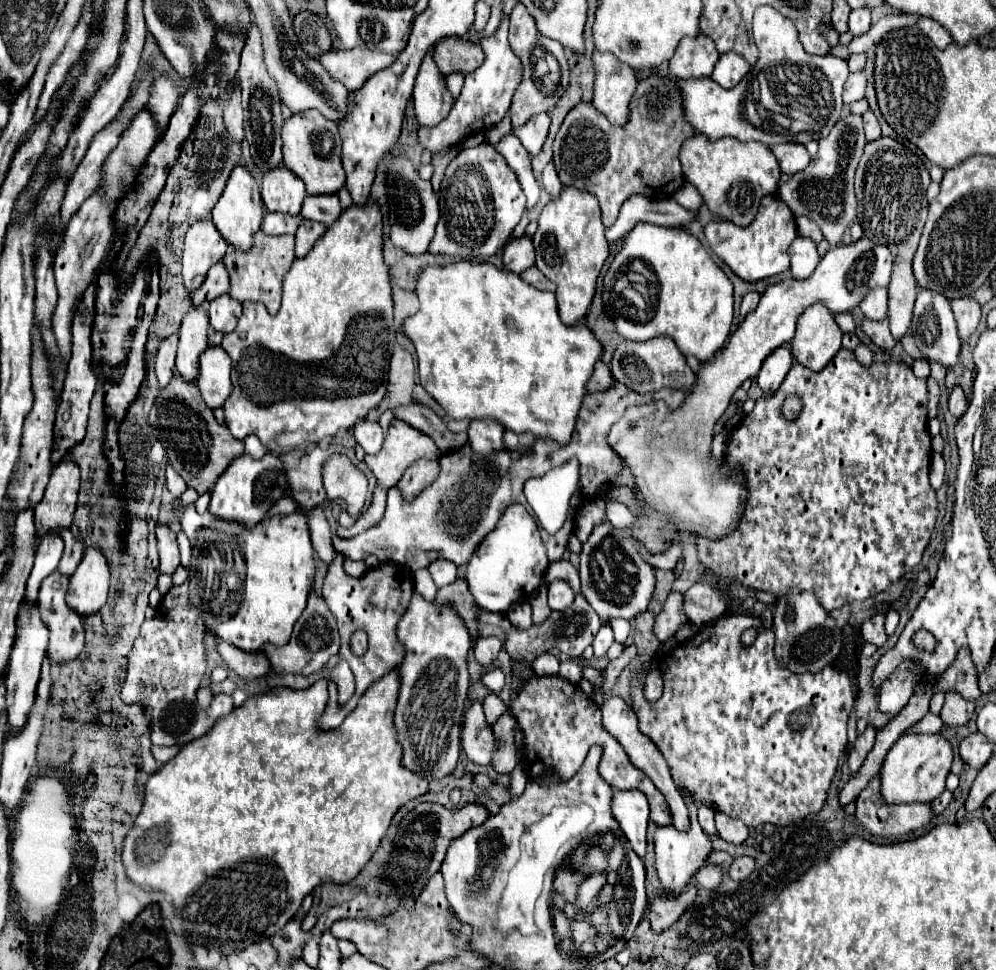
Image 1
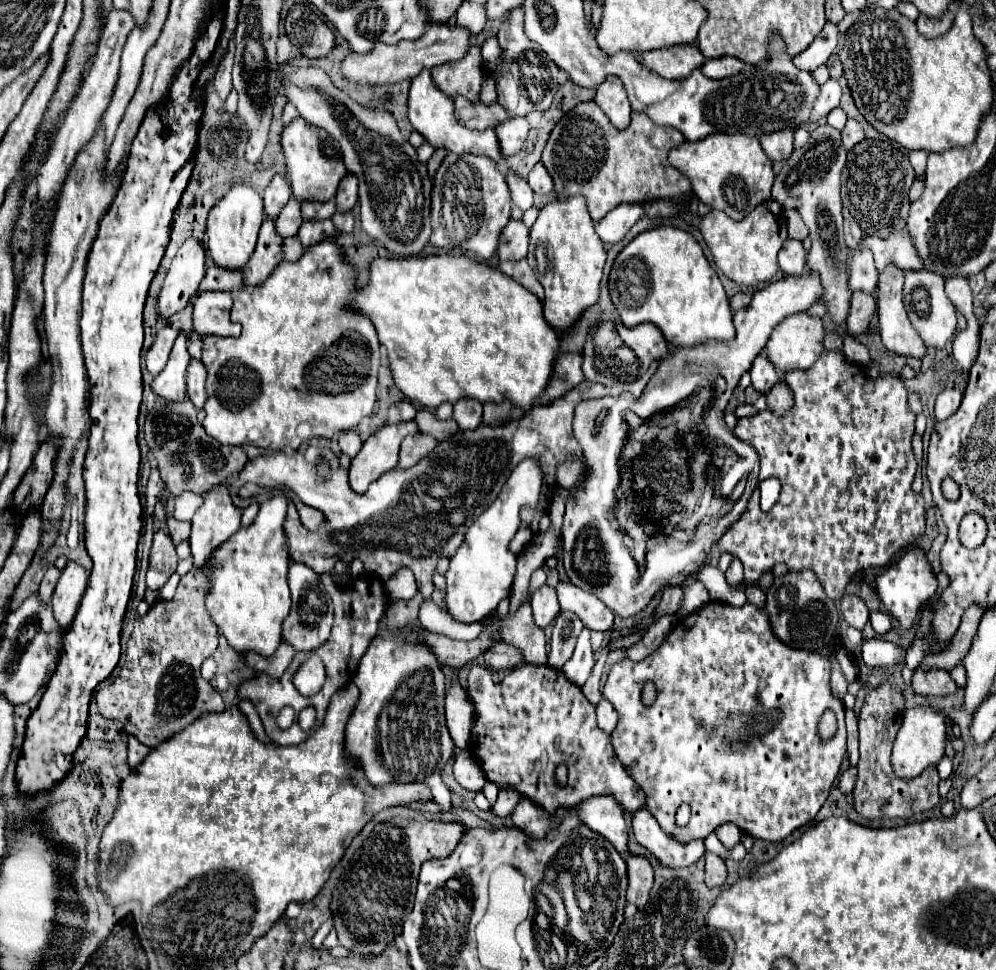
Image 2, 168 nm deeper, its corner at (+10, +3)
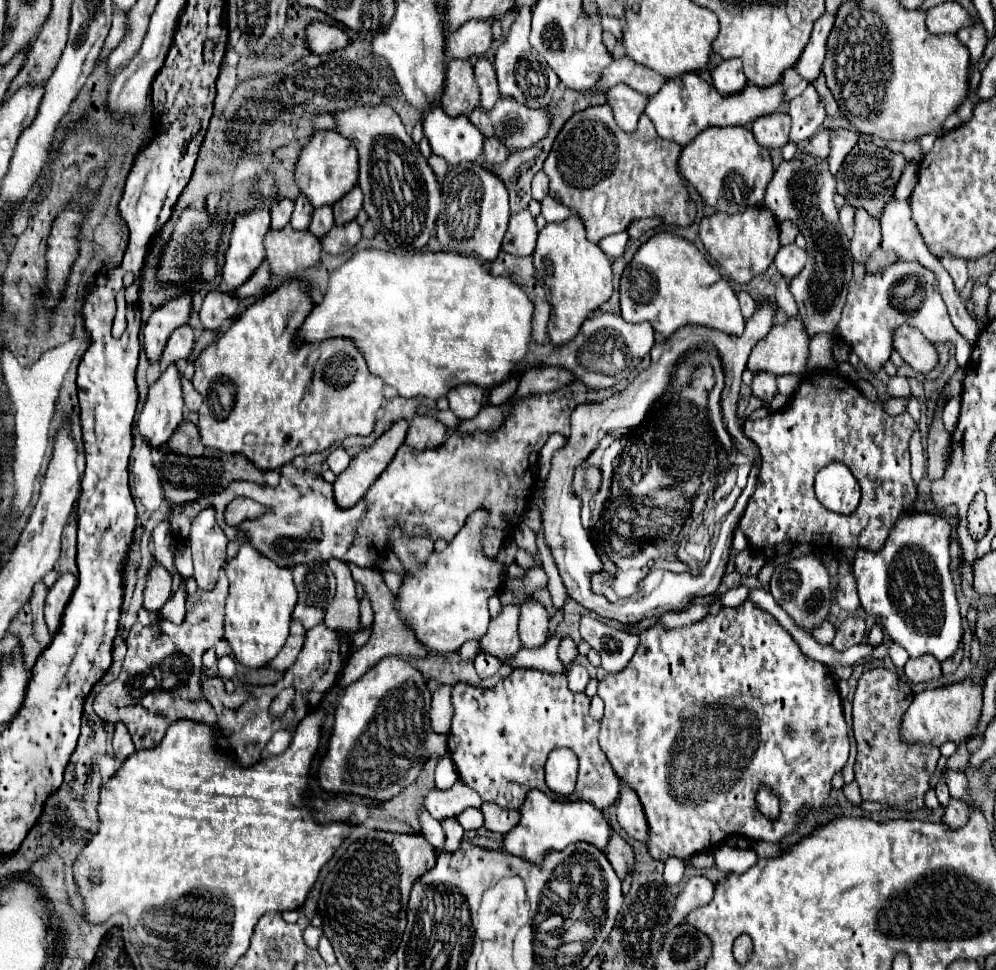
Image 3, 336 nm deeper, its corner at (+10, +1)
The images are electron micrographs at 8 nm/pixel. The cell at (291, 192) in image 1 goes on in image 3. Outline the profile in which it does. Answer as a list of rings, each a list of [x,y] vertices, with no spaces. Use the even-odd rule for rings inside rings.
[[[277,198],[271,204],[271,228],[279,230],[279,228],[287,226],[291,212],[293,212],[293,202],[289,198]]]

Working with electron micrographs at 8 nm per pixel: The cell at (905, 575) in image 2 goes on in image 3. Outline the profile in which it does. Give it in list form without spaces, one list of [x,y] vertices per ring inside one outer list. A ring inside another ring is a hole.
[[[905,514],[893,526],[887,544],[881,552],[857,550],[853,562],[853,576],[857,580],[857,592],[861,608],[867,614],[881,618],[883,628],[893,642],[903,646],[911,658],[931,654],[941,663],[951,658],[963,644],[963,624],[959,616],[955,586],[949,572],[949,524],[933,514]]]

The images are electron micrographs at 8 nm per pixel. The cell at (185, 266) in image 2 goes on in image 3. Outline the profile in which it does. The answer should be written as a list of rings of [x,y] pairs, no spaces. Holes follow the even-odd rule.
[[[179,294],[171,298],[169,302],[157,306],[153,314],[149,316],[145,328],[143,328],[143,348],[149,356],[149,360],[159,360],[169,334],[187,324],[191,314],[191,294]]]

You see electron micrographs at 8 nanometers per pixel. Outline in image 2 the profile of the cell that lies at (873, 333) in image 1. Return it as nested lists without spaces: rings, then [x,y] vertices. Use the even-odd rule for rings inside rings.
[[[853,292],[849,322],[847,322],[847,334],[853,338],[859,334],[865,334],[869,328],[873,312],[875,312],[875,298],[867,292]]]

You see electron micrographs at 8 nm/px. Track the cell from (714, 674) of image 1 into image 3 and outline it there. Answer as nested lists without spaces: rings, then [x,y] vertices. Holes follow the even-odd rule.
[[[745,600],[737,608],[721,608],[719,614],[707,614],[703,620],[693,622],[689,626],[667,630],[663,626],[653,626],[641,634],[641,644],[635,652],[635,656],[629,660],[625,670],[607,674],[603,682],[599,682],[601,700],[605,702],[605,714],[601,718],[601,734],[599,744],[609,758],[613,770],[623,780],[623,784],[629,784],[633,788],[643,804],[651,838],[649,838],[649,852],[653,858],[663,860],[663,856],[679,856],[683,860],[691,858],[693,854],[701,850],[711,850],[713,846],[725,842],[729,836],[747,836],[755,842],[771,842],[777,844],[783,838],[791,836],[799,824],[803,822],[805,814],[803,808],[809,808],[809,812],[817,812],[825,806],[825,800],[831,792],[831,780],[841,768],[845,766],[849,758],[849,736],[847,736],[847,724],[843,718],[843,704],[837,690],[837,682],[831,678],[825,664],[805,656],[799,648],[799,644],[793,640],[793,636],[777,622],[775,616],[769,612],[763,612],[761,608],[753,606],[749,600]],[[793,746],[801,746],[803,750],[793,750]],[[761,786],[769,786],[775,796],[779,798],[779,816],[767,818],[757,810],[757,792]]]

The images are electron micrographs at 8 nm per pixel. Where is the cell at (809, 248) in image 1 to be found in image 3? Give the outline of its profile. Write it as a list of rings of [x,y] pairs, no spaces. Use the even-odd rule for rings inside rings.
[[[797,244],[781,246],[775,256],[775,266],[787,282],[793,280],[805,266],[805,250],[801,250]]]

